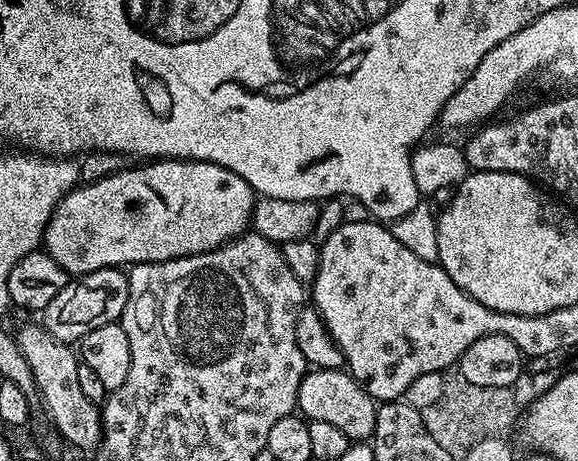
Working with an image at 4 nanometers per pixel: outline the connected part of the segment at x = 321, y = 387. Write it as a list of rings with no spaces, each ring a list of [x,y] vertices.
[[[344,368],[313,369],[306,372],[299,383],[297,409],[300,416],[309,421],[332,423],[353,443],[365,443],[372,438],[377,406],[378,402],[374,401],[373,396]]]

